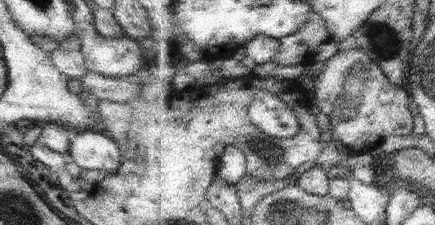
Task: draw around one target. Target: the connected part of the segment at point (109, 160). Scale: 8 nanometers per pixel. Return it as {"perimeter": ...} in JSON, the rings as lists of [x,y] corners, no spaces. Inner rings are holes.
{"perimeter":[[[77,131],[69,142],[69,159],[80,169],[115,172],[124,159],[117,144],[105,132]]]}

